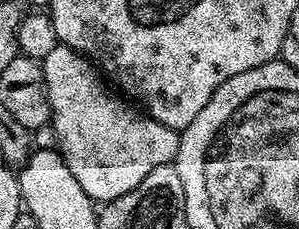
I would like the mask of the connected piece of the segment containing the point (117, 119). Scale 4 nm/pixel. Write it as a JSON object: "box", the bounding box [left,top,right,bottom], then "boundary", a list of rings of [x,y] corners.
{"box":[42,43,180,203],"boundary":[[[57,43],[42,64],[52,108],[50,124],[56,132],[58,151],[64,156],[66,167],[70,167],[70,175],[78,179],[82,191],[86,191],[93,202],[107,203],[118,199],[126,195],[126,191],[134,191],[154,167],[175,162],[180,133],[158,123],[113,92],[102,80],[97,66],[87,57]]]}

